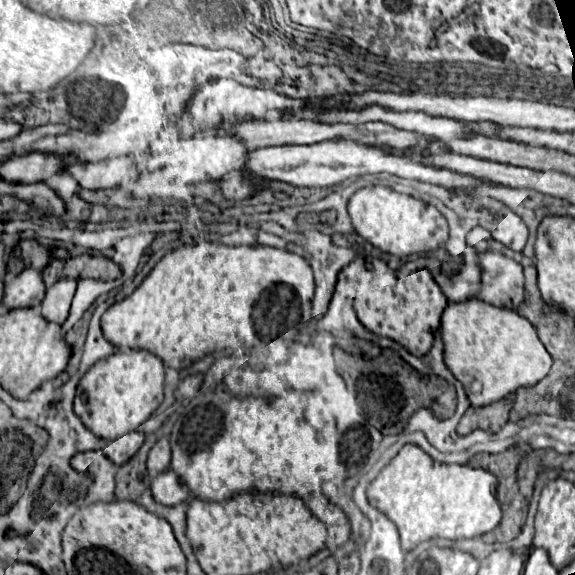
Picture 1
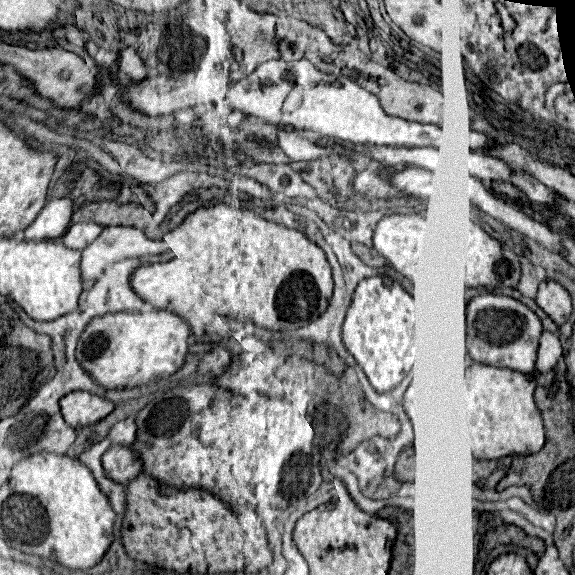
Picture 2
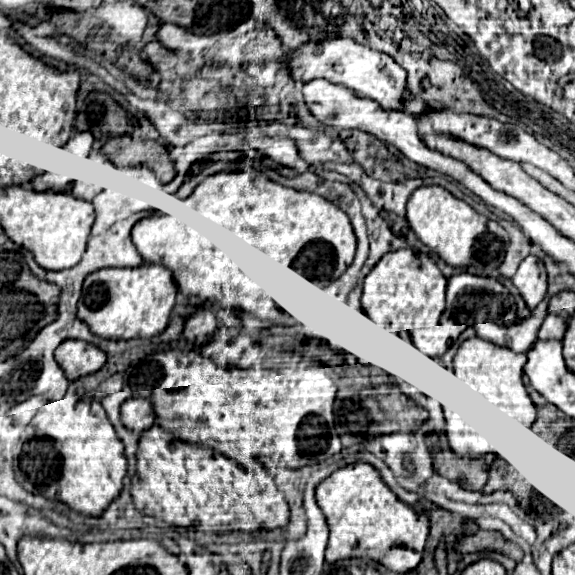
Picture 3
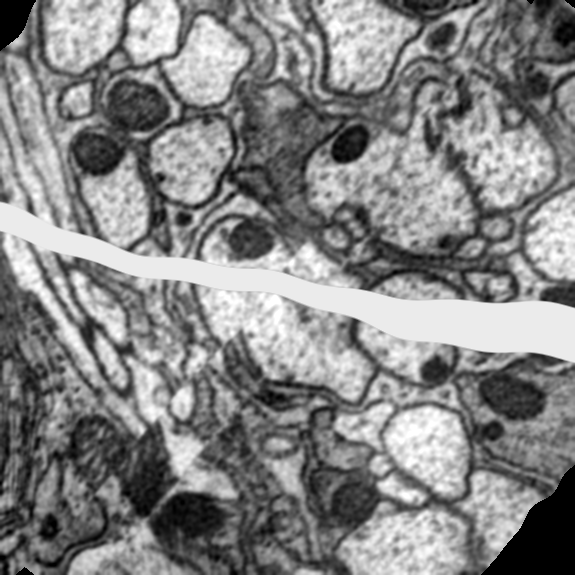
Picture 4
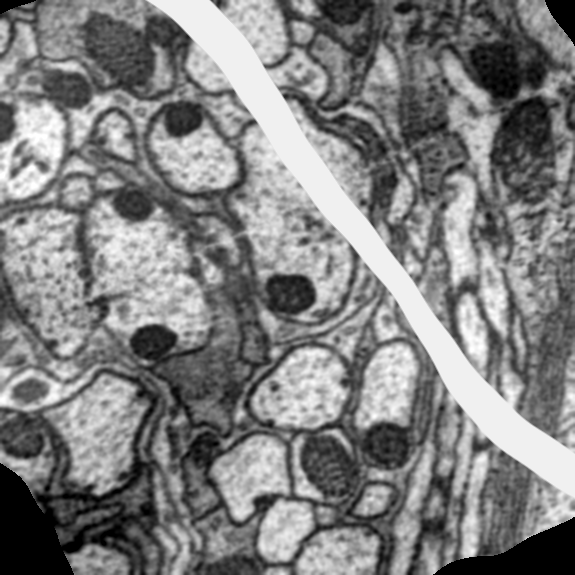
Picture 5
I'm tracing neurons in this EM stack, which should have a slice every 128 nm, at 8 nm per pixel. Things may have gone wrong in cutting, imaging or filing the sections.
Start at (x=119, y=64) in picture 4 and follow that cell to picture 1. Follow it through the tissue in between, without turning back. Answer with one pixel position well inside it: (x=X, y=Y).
(x=503, y=281)

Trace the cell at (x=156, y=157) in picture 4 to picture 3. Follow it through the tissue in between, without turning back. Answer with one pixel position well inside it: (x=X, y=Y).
(x=405, y=296)

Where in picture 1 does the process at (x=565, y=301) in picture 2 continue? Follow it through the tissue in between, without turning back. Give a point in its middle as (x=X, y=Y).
(x=508, y=228)

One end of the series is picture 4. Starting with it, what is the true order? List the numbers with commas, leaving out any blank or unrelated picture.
4, 5, 3, 2, 1

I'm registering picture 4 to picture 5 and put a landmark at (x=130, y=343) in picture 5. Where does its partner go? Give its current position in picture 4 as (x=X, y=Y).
(x=378, y=130)

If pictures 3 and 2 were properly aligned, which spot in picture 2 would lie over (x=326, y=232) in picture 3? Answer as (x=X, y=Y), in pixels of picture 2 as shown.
(x=308, y=262)

